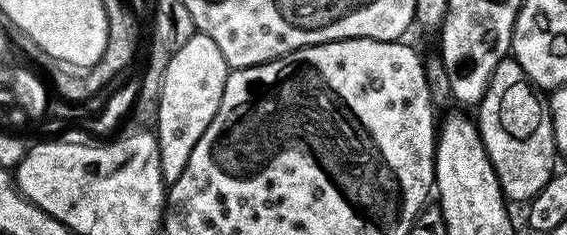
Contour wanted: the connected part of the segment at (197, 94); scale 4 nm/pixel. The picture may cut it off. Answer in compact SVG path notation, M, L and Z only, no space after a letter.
M198 31L191 36L189 43L185 43L185 47L171 54L163 76L157 122L159 158L164 182L181 179L181 171L185 171L185 163L189 163L189 155L193 155L197 139L205 135L205 127L209 127L209 123L213 123L213 115L217 115L228 72L217 43L213 43L209 35Z

